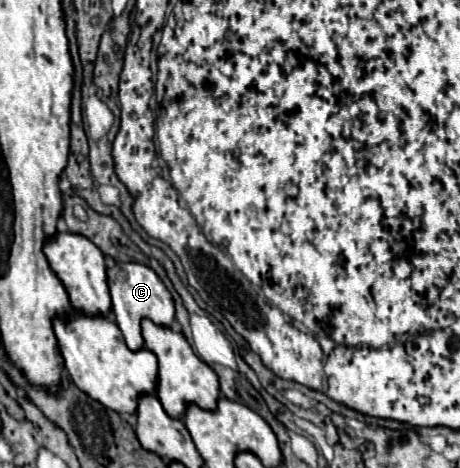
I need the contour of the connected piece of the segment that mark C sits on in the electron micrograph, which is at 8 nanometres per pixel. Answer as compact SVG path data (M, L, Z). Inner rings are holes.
M116 263L114 267L110 267L106 271L108 275L108 287L110 287L110 297L112 297L112 313L114 313L114 321L116 325L122 329L122 335L126 339L126 345L130 345L130 349L140 349L144 347L144 339L140 333L140 321L144 317L152 319L156 325L170 325L174 321L174 301L172 295L168 293L168 289L164 287L164 283L160 281L160 277L142 263Z

